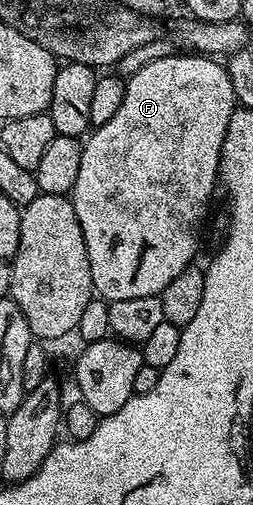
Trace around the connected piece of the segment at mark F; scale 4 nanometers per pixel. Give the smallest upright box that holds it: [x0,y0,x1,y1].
[72,53,236,301]

